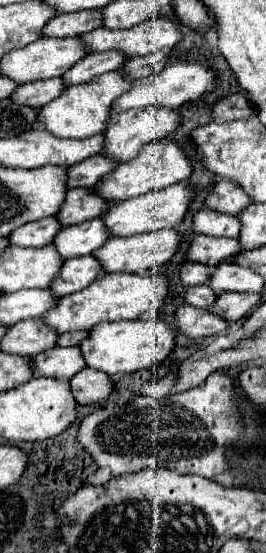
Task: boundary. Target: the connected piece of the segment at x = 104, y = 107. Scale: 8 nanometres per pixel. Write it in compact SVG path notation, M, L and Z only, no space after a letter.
M111 71L105 75L95 77L93 81L71 85L61 97L53 99L49 105L43 105L39 109L39 121L45 125L45 129L57 137L71 137L71 139L85 139L97 133L103 133L107 129L107 121L113 113L113 103L117 97L127 93L133 87L133 79L123 75L121 71Z

